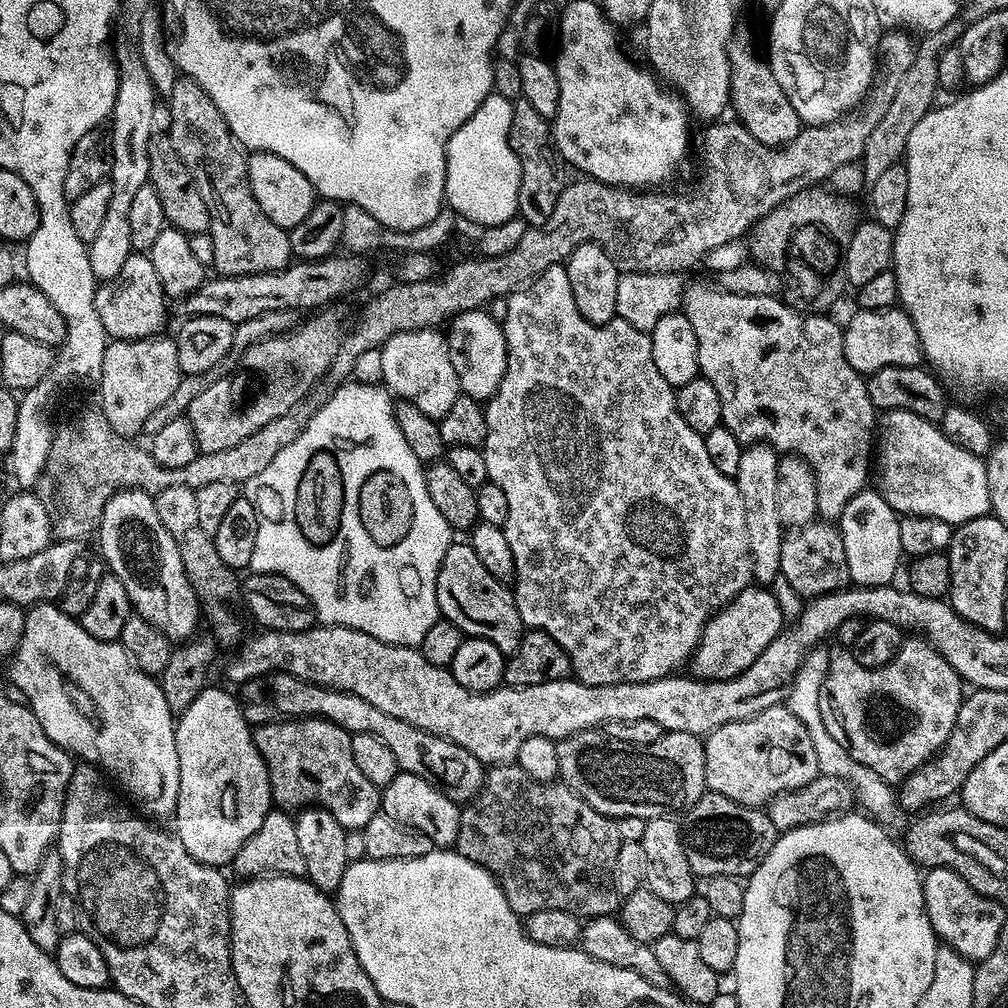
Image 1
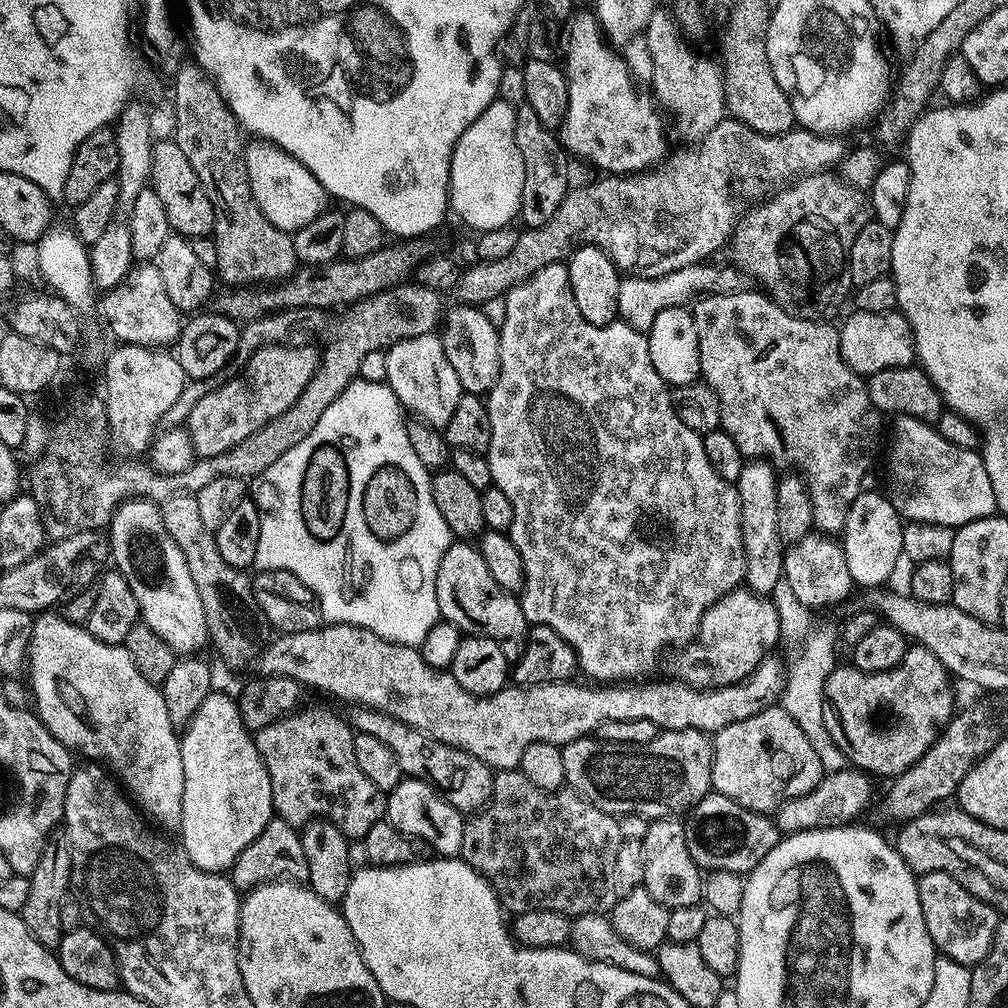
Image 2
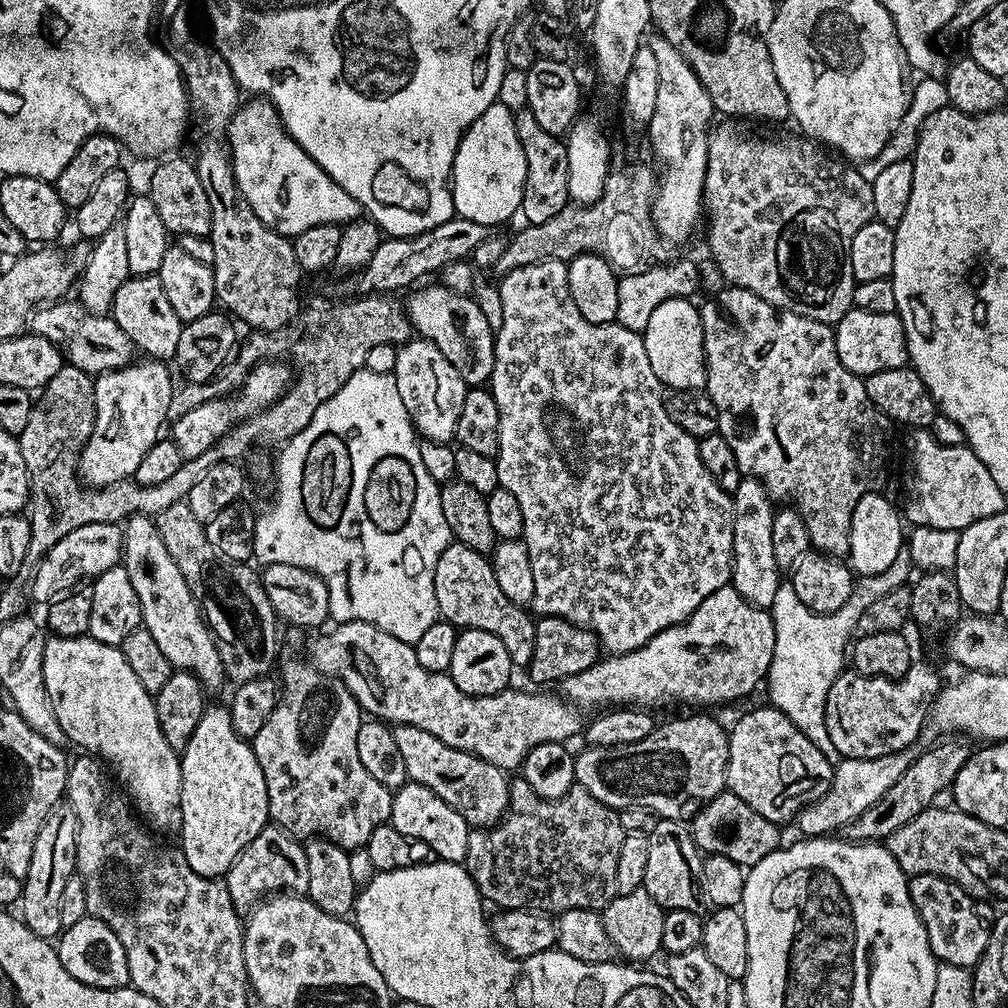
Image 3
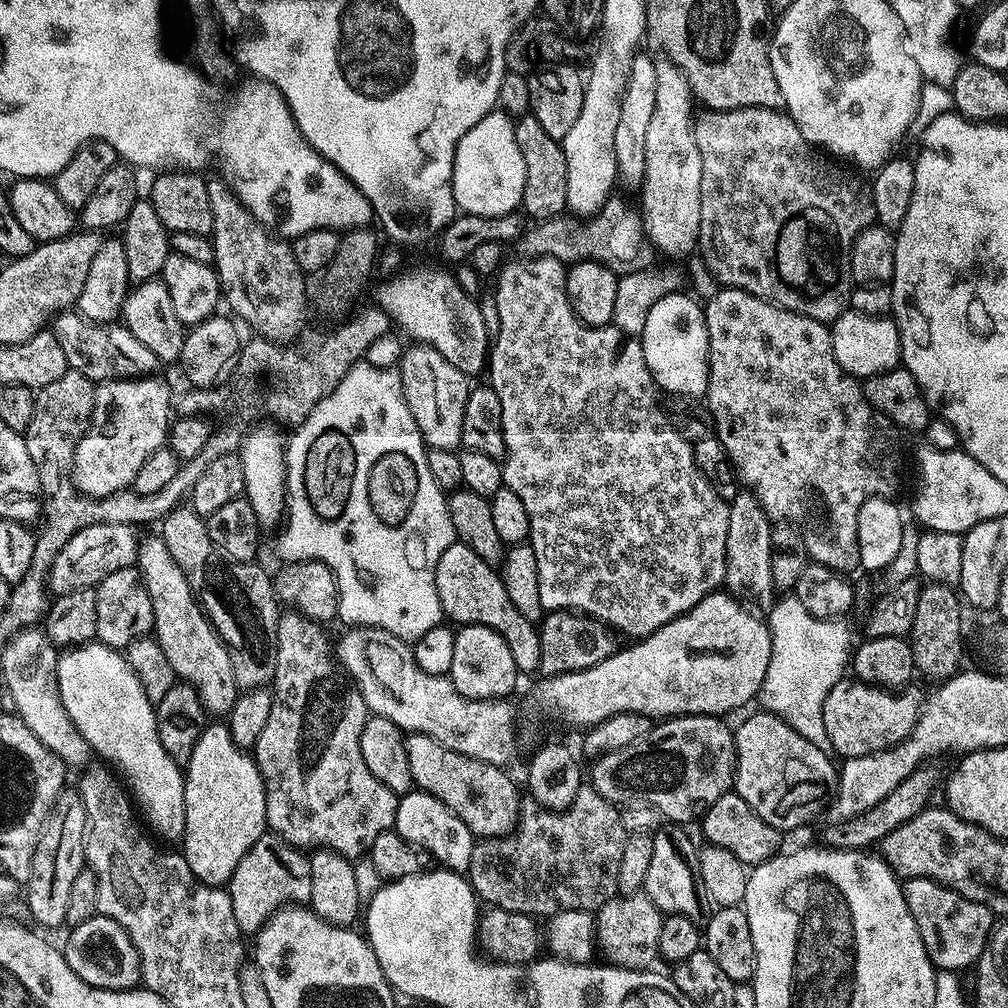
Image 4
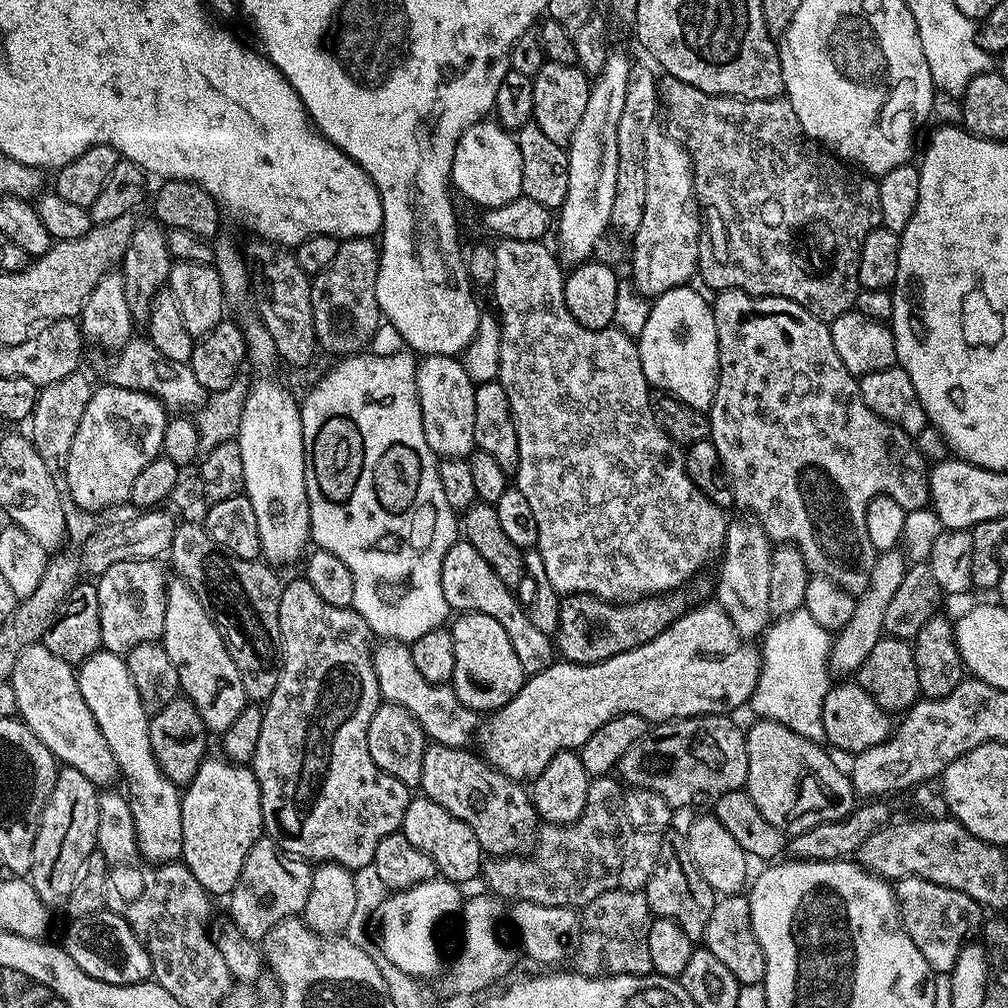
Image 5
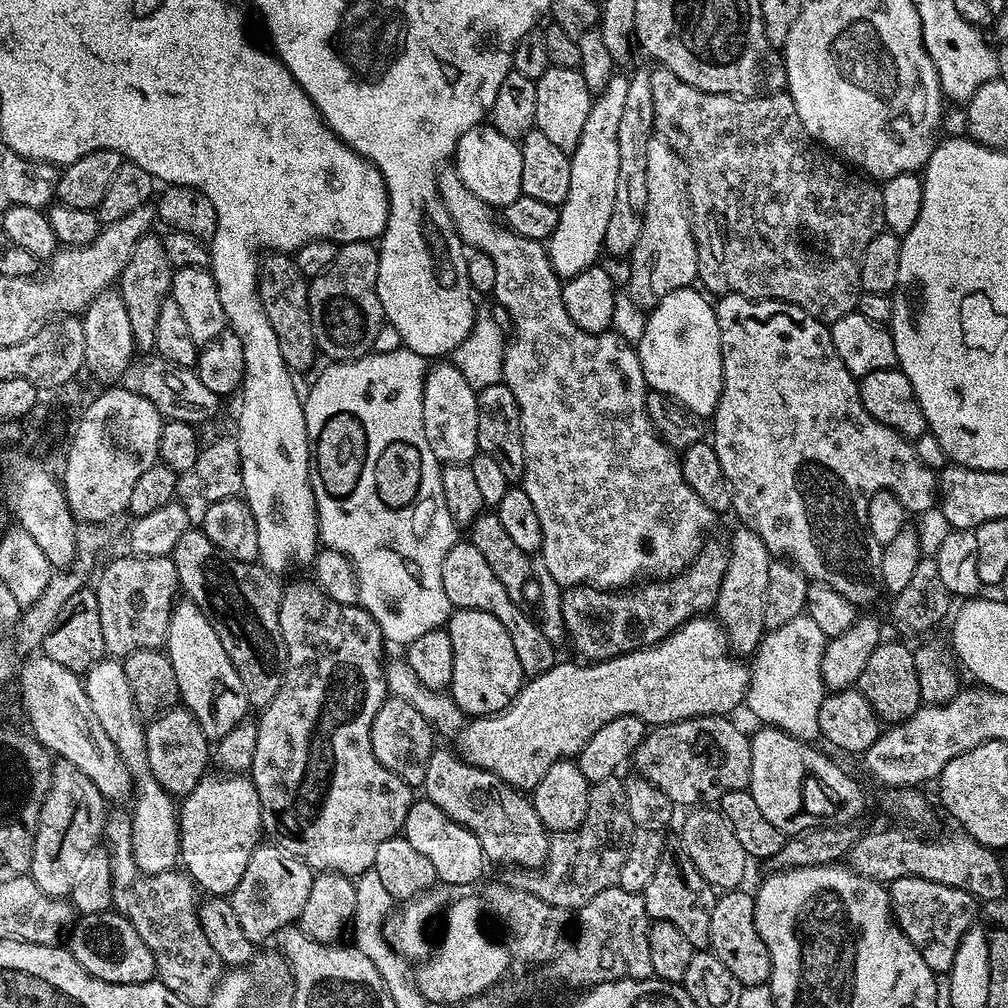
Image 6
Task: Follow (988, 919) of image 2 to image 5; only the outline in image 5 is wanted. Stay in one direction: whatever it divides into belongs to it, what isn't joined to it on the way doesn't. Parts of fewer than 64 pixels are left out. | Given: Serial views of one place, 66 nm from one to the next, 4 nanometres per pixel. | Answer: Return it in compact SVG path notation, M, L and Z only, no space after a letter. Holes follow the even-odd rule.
M917 876L895 881L896 902L900 905L900 917L904 929L910 934L914 946L922 950L922 958L931 966L933 973L951 973L954 962L965 943L981 931L986 919L985 909L974 898L946 886L938 886Z

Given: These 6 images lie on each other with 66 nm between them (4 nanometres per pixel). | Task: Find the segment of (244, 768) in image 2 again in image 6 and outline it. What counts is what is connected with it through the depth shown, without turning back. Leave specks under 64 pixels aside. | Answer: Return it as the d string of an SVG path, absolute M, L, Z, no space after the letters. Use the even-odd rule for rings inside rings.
M244 774L205 775L178 808L180 817L180 859L197 889L227 897L238 886L250 854L262 840L258 790Z

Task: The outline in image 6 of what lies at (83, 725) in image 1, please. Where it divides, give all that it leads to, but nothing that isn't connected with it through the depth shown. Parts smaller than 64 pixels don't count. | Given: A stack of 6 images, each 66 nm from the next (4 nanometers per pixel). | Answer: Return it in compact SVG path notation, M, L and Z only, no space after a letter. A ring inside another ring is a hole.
M116 658L100 660L94 667L88 669L83 681L86 694L90 698L90 706L94 706L94 714L98 714L98 722L102 722L102 730L110 734L110 742L114 742L122 762L126 762L132 775L134 801L136 800L132 808L130 807L132 864L147 876L171 872L181 863L178 804L169 792L158 786L150 770L144 737L145 725L137 713L136 703L130 694L130 682L126 682L124 677L123 663Z

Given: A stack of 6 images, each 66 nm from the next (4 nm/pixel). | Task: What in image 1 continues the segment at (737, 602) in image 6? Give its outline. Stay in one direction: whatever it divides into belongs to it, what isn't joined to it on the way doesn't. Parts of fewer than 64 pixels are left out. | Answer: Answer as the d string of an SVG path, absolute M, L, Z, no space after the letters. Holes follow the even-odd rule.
M766 444L745 447L742 463L738 466L735 482L738 494L742 494L742 506L746 510L746 538L750 542L749 556L752 558L752 578L757 585L770 586L780 575L782 542L786 530L778 522L777 483L778 466L776 449Z

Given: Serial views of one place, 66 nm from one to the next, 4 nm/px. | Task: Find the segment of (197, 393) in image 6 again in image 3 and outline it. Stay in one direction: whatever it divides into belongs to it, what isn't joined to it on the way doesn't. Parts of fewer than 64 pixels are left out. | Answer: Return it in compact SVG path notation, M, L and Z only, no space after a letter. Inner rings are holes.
M49 302L37 308L32 313L31 331L57 345L62 341L62 352L67 363L93 378L102 372L113 372L133 363L134 349L130 338L126 338L122 326L118 326L118 322L114 322L111 315L95 316L92 312L84 311L84 305L79 302L68 303Z

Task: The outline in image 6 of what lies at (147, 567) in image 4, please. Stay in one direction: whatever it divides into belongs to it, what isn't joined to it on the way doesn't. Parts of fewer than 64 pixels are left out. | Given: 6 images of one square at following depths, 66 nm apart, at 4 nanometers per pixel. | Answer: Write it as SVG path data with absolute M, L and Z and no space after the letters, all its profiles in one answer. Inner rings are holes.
M187 598L181 599L172 609L166 651L178 678L183 707L189 708L194 718L198 718L209 741L220 740L234 730L238 722L245 720L250 712L246 686L242 686L238 670L234 670L226 649L222 642L218 642L214 626L210 626L202 610L198 610L198 606Z

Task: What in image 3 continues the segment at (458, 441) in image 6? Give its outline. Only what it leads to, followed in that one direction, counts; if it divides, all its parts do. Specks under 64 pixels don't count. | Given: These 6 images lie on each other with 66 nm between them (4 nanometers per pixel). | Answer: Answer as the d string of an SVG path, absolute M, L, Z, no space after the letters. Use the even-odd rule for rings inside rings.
M412 338L397 347L397 364L391 374L396 382L396 396L402 398L404 413L412 420L412 426L417 433L423 439L443 444L455 441L458 418L462 414L462 402L466 402L469 385L464 375L453 364L446 362L446 354L442 354L442 350L438 350L438 346L434 346L429 340Z

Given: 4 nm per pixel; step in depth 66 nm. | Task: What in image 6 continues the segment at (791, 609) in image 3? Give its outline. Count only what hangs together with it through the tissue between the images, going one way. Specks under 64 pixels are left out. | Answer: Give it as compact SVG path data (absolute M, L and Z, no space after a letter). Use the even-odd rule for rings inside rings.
M806 614L794 618L794 622L786 622L786 626L765 631L750 664L746 697L746 708L760 719L761 725L781 728L805 742L821 739L818 710L822 710L826 695L822 678L825 643L822 630L818 630L818 625Z

